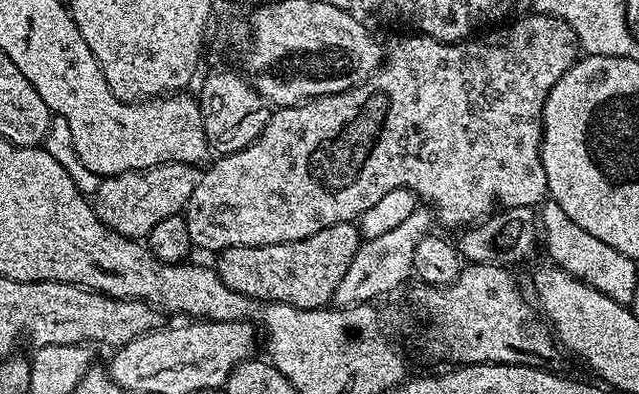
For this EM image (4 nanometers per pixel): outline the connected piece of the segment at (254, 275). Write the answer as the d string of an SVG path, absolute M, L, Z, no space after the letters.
M340 222L303 240L270 246L232 246L216 255L215 269L227 288L254 302L282 302L300 310L320 310L332 303L335 288L351 268L362 241L354 223Z

